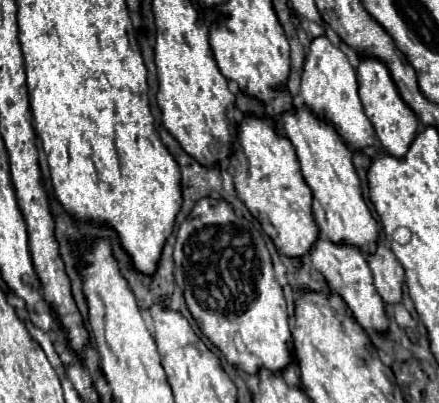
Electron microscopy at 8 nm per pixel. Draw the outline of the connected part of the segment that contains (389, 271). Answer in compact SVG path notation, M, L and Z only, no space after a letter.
M379 243L377 251L373 255L367 255L367 263L373 271L375 289L383 297L383 301L389 305L399 303L403 295L405 273L403 273L401 263L393 255L393 251L385 247L383 243Z

